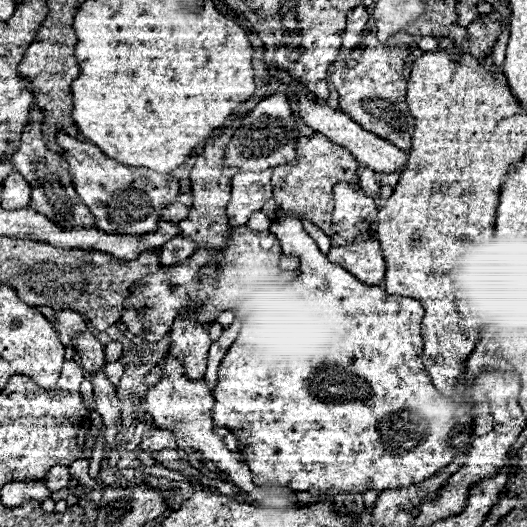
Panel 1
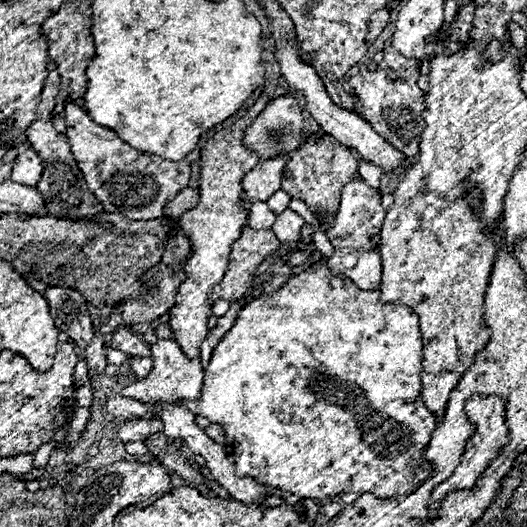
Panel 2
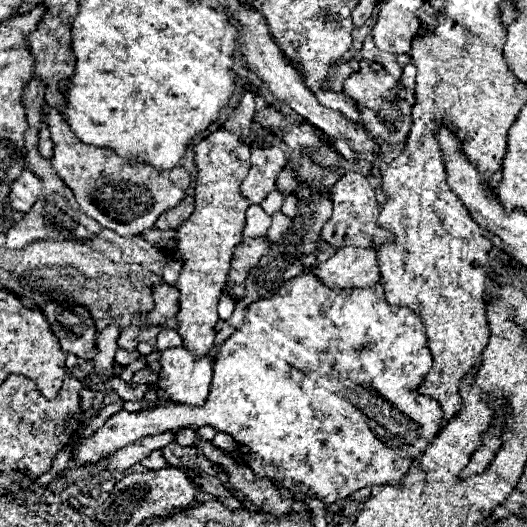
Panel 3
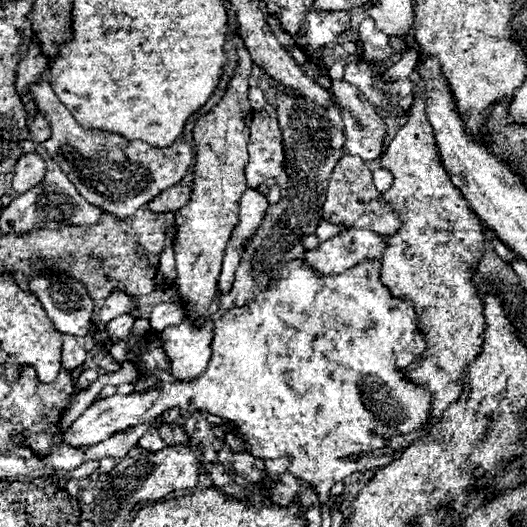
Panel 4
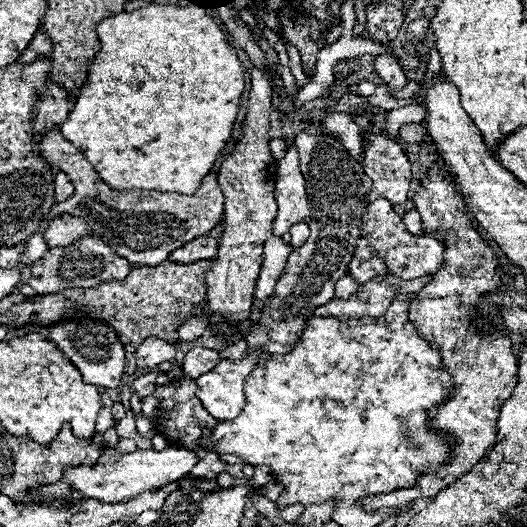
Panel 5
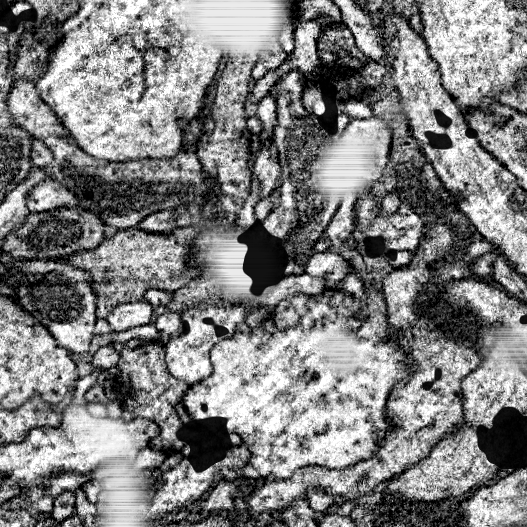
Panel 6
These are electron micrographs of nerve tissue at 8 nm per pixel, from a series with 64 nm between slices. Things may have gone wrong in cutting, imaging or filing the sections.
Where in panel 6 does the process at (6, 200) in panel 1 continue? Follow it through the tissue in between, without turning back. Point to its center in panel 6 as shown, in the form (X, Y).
(48, 196)

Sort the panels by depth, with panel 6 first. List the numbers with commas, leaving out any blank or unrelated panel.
6, 5, 4, 3, 2, 1

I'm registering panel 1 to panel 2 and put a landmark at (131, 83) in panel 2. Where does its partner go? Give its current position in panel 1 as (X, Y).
(116, 98)

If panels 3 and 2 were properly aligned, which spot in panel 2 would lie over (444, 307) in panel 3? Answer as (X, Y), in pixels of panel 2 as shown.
(441, 317)

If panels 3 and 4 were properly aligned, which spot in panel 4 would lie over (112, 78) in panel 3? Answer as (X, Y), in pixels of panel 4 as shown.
(110, 59)

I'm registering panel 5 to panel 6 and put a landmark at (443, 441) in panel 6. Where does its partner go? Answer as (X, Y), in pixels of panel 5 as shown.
(476, 463)

